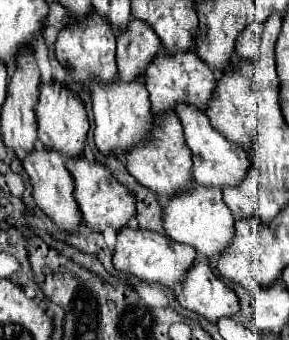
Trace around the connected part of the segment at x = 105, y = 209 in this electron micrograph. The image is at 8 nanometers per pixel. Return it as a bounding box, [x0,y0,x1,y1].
[66,153,136,231]

